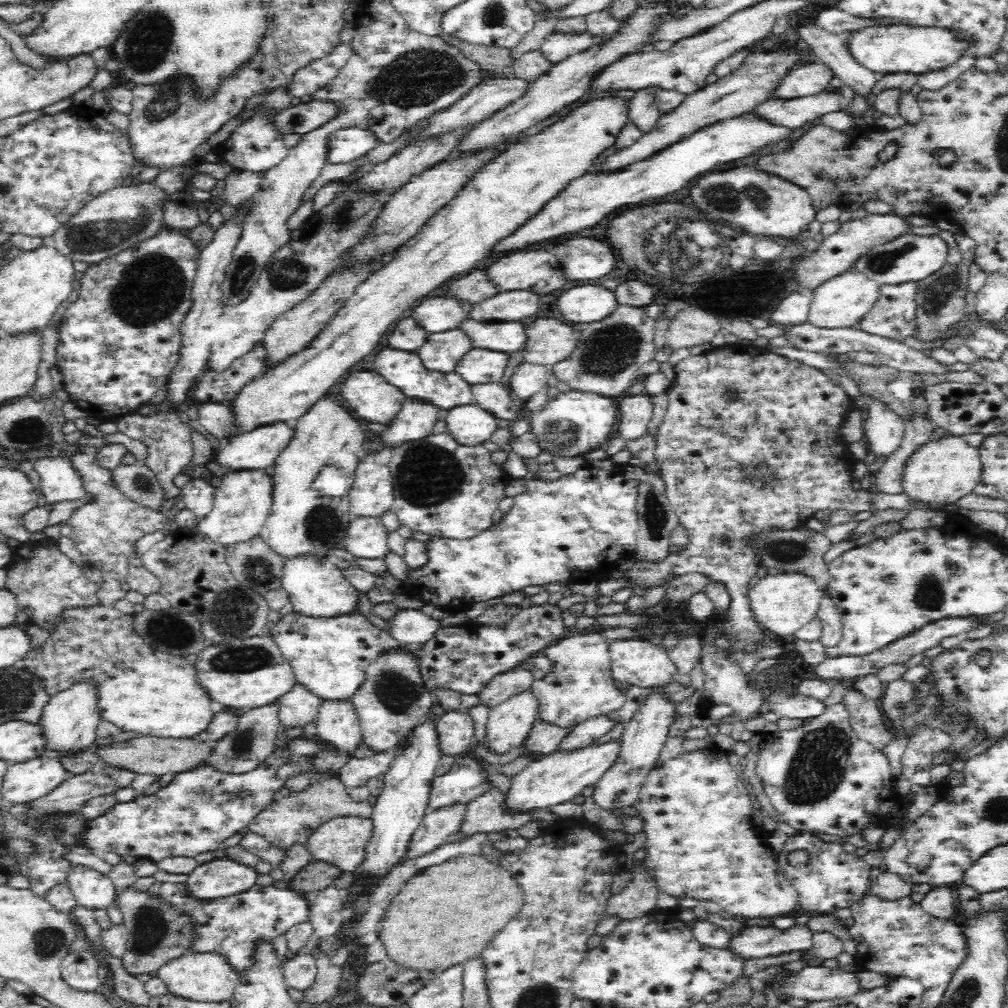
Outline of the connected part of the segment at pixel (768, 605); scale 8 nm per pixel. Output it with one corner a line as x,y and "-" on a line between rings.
778,572
777,575
766,575
749,589
750,606
765,630
773,635
788,636
817,616
820,600
818,588
814,579
804,572

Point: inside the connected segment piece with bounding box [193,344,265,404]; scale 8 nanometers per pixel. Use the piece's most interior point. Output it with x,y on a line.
220,388

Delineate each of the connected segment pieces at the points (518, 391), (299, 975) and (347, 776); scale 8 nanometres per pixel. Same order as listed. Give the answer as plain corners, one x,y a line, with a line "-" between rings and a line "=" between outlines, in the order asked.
520,363
513,372
508,388
515,399
523,404
547,384
547,368
=
311,953
289,955
284,963
284,976
289,987
304,992
314,984
317,969
=
394,749
382,754
375,753
371,758
350,757
338,775
347,790
356,788
356,786
364,786
367,784
367,780
384,774
395,757

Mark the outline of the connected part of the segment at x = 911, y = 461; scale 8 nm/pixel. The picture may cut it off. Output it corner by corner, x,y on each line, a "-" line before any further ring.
951,435
922,445
908,459
903,481
906,494
912,499
946,505
974,493
982,479
983,464
980,451
972,447
963,436

